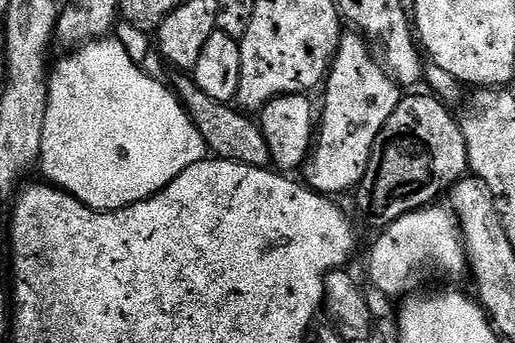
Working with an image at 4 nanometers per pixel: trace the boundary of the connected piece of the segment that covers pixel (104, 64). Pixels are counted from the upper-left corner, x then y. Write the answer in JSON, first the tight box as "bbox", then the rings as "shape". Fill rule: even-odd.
{"bbox":[40,38,207,212],"shape":[[[102,38],[99,40],[90,40],[88,44],[82,44],[76,49],[66,60],[56,61],[55,67],[52,69],[49,77],[49,97],[47,98],[47,122],[43,122],[43,146],[41,147],[40,171],[45,171],[44,179],[48,183],[62,188],[65,192],[69,192],[79,202],[83,202],[88,208],[95,212],[118,212],[120,208],[131,206],[135,202],[143,202],[151,199],[157,192],[163,189],[175,178],[179,178],[179,174],[183,174],[183,170],[187,170],[187,166],[195,166],[200,160],[206,159],[207,149],[203,138],[199,134],[199,130],[193,124],[185,110],[184,104],[177,98],[177,93],[172,87],[160,84],[153,76],[148,76],[139,65],[133,61],[133,56],[114,38]]]}

